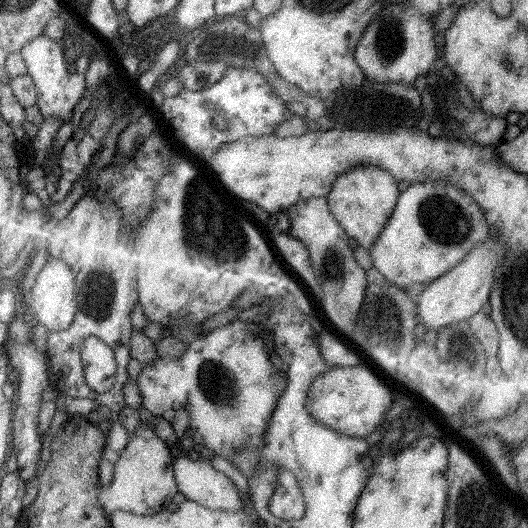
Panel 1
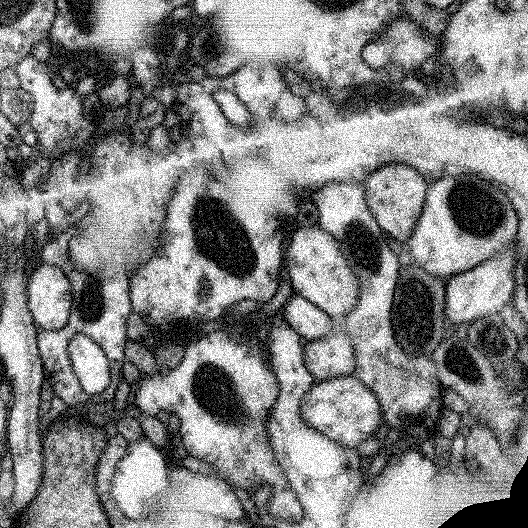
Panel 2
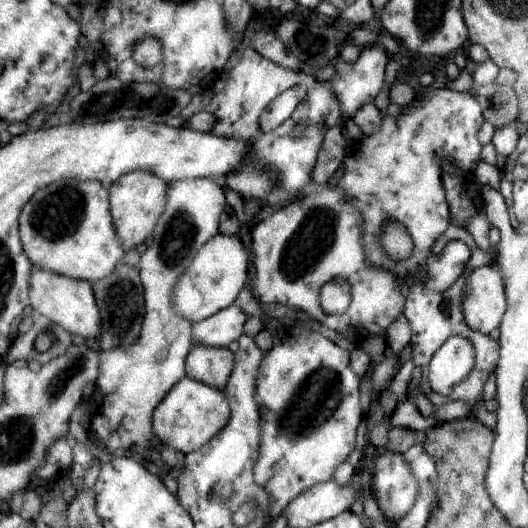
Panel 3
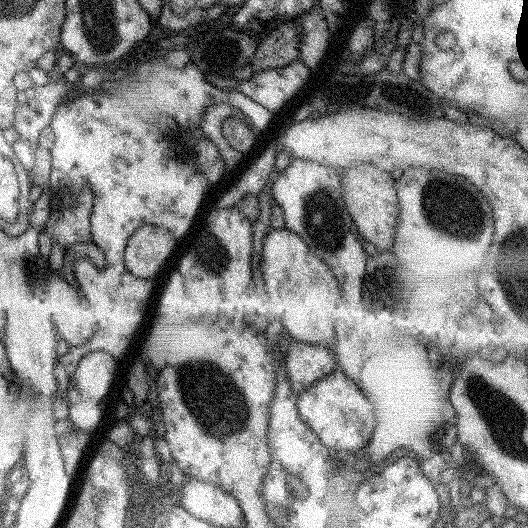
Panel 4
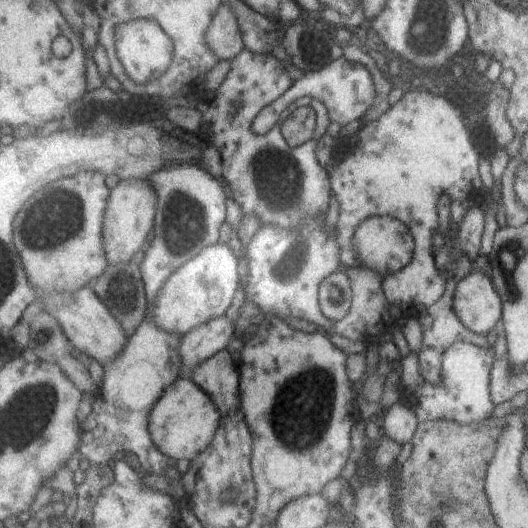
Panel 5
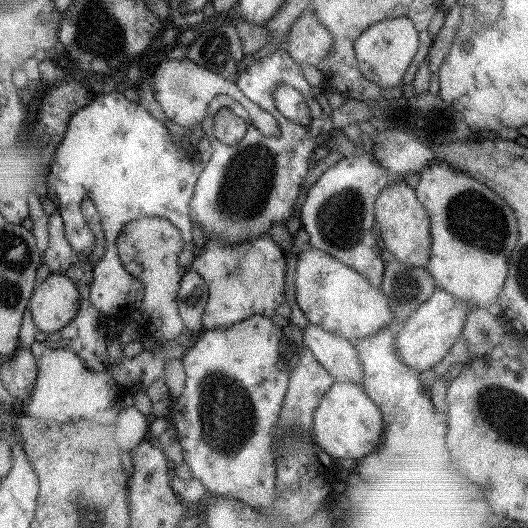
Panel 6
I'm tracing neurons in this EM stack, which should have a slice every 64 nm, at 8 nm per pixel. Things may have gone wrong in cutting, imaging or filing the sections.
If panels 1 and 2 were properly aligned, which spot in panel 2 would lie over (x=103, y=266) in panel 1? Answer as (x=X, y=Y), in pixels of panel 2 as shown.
(x=92, y=275)

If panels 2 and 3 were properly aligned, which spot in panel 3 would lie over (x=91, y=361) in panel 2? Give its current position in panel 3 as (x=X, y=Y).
(x=445, y=363)

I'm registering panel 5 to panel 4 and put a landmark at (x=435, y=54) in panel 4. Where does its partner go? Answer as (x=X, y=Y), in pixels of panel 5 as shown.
(x=70, y=62)

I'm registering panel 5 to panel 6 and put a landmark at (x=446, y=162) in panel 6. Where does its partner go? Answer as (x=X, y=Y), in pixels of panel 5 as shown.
(x=81, y=162)

